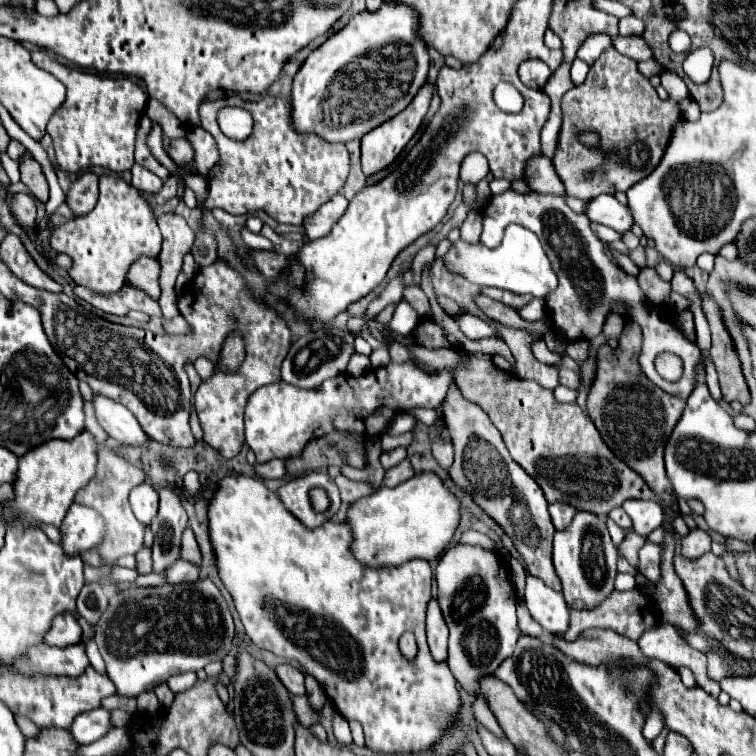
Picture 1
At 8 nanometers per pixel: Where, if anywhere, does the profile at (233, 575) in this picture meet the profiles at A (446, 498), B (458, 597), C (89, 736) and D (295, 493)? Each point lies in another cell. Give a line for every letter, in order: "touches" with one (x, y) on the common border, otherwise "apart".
A: touches (373, 567)
B: touches (452, 672)
C: apart
D: touches (296, 517)

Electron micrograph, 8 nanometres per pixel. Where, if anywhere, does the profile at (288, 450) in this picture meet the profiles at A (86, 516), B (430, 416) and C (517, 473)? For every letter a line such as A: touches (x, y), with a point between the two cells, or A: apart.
A: apart
B: touches (420, 407)
C: touches (446, 393)

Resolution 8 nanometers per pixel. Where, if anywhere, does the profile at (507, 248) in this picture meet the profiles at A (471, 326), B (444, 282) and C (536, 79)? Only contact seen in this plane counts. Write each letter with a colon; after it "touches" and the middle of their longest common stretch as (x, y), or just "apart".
A: apart
B: touches (465, 278)
C: apart

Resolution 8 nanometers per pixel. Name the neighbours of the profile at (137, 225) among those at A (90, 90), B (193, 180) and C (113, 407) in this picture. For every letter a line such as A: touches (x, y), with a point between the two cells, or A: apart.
A: touches (114, 174)
B: apart
C: apart

